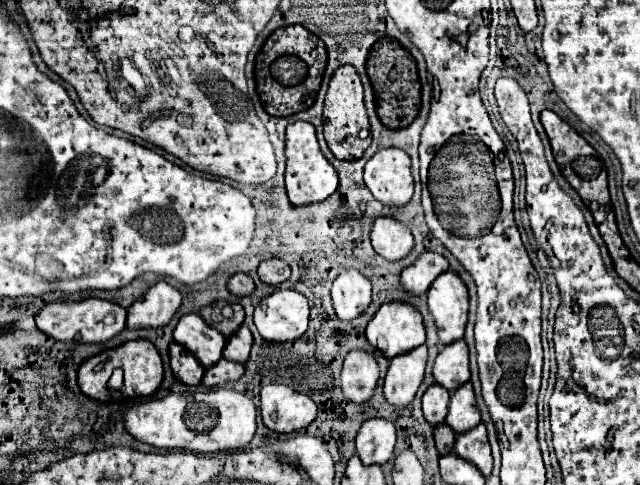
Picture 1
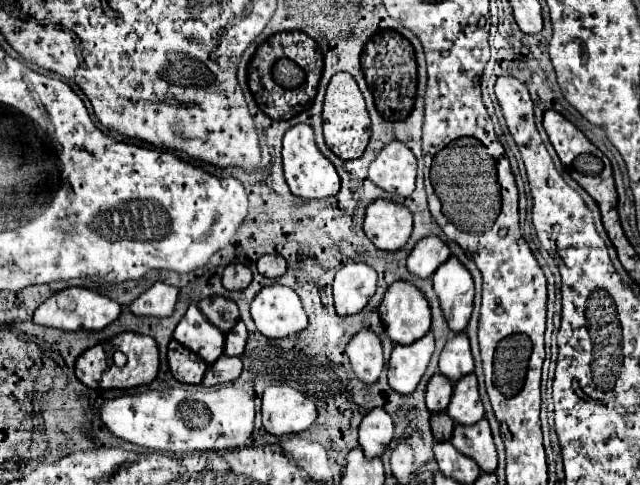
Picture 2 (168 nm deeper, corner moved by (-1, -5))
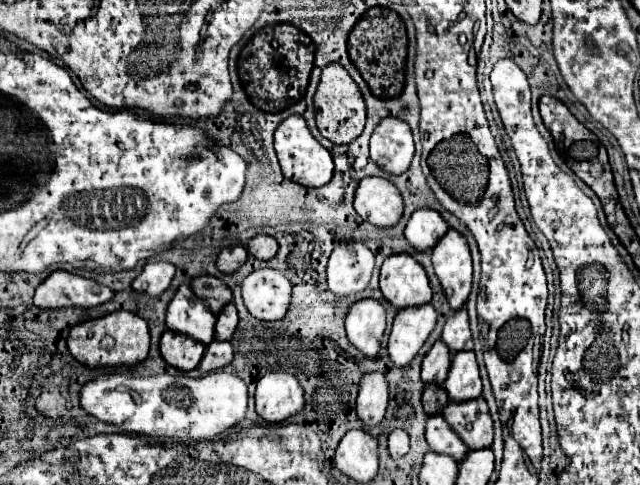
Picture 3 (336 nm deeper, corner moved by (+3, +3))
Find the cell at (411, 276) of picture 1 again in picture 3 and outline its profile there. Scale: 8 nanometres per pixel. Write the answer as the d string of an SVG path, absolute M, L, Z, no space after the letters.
M419 207L405 227L405 237L415 249L425 251L435 247L435 243L447 233L447 229L449 225L439 211L431 207Z

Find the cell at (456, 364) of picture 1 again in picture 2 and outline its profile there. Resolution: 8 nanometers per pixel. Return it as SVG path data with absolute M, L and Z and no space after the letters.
M465 333L453 335L441 351L439 373L449 377L449 381L459 381L461 377L473 373L473 357L469 349L469 339Z

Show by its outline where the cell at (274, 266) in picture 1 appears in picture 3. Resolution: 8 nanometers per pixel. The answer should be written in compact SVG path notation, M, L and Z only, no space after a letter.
M255 235L253 239L249 239L247 249L249 249L249 253L253 257L267 261L277 253L277 241L273 237L269 237L269 235Z

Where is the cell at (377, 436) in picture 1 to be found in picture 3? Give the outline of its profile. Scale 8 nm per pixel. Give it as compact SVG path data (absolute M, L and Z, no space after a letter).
M367 373L359 383L357 415L365 425L377 425L383 421L389 399L389 383L383 373Z

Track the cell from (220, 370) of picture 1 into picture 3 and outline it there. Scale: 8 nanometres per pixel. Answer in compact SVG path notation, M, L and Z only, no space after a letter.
M211 341L205 349L205 355L199 363L199 369L203 373L215 371L215 369L223 369L225 365L229 365L233 359L233 349L229 341Z

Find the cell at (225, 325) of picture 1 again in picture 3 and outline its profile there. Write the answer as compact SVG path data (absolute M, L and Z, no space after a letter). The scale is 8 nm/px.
M199 275L199 277L191 279L191 289L197 293L197 297L215 315L223 309L223 305L227 305L231 301L229 287L221 279L217 279L213 275Z

